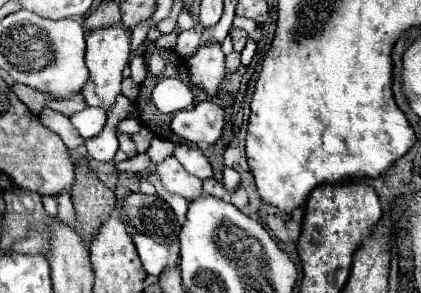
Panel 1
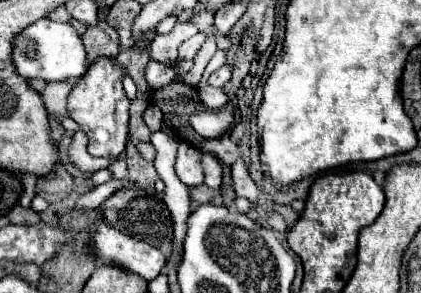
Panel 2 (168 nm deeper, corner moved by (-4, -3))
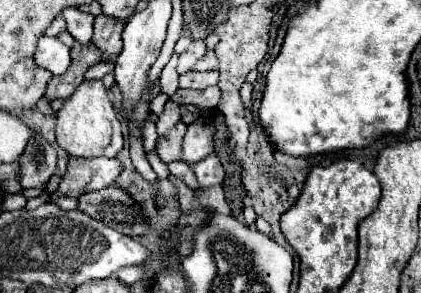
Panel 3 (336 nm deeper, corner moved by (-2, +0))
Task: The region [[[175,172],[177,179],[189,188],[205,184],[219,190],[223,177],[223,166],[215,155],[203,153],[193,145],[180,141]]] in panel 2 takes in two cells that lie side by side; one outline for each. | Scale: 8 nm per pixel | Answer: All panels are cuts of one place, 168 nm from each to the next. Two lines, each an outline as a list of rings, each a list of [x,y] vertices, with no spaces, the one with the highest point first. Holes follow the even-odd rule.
[[[180,141],[178,148],[175,172],[177,179],[189,188],[198,188],[204,184],[204,173],[201,166],[202,150],[194,148],[193,145]]]
[[[203,153],[201,166],[205,176],[204,184],[212,189],[219,190],[223,177],[223,166],[215,155]]]

